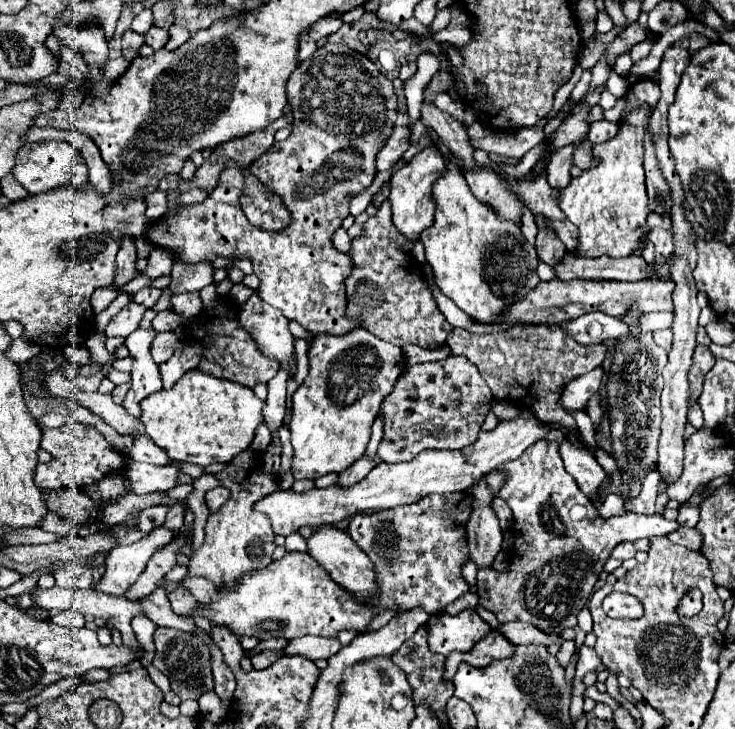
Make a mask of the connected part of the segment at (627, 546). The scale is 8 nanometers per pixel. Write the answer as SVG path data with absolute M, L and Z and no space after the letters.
M622 542L612 550L612 558L616 560L628 560L628 558L634 558L634 554L636 554L636 548L632 542Z

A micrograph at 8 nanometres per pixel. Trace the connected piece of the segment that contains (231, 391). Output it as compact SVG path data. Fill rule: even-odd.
M198 368L188 370L170 390L162 388L144 398L140 408L146 434L164 448L172 460L200 466L230 462L250 446L256 428L264 422L264 400L260 400L252 388L204 374Z

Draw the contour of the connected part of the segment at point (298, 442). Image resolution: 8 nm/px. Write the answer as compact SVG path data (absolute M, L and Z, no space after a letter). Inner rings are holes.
M364 328L342 336L314 336L308 358L308 376L292 396L290 434L294 446L292 474L296 480L342 472L366 452L380 402L392 392L396 378L406 368L402 348L376 338Z

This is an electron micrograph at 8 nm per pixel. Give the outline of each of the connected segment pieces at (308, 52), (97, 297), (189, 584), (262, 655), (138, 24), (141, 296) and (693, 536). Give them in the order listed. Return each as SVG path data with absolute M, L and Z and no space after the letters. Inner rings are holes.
M304 32L300 36L300 48L298 48L298 62L304 62L306 58L310 58L316 50L316 42L308 36L308 32Z
M114 286L98 288L91 298L94 313L98 314L98 312L105 310L120 293L121 292L116 290Z
M184 578L182 586L186 586L192 592L192 596L204 606L216 596L216 586L206 578Z
M258 652L254 658L252 658L252 666L256 668L256 670L264 670L264 668L268 668L272 662L276 662L280 656L282 656L284 652Z
M142 8L142 10L136 14L134 22L132 22L132 30L144 36L144 34L152 28L152 24L154 24L154 22L152 22L152 10L150 10L150 8Z
M150 286L150 288L144 288L144 290L136 292L136 294L132 294L132 300L138 302L138 304L144 304L144 306L148 306L148 308L152 308L152 306L156 304L156 300L160 298L160 294L162 294L160 288Z
M678 528L678 530L670 532L668 538L674 544L686 546L690 550L700 550L700 546L702 546L702 536L700 536L700 532L696 528Z

